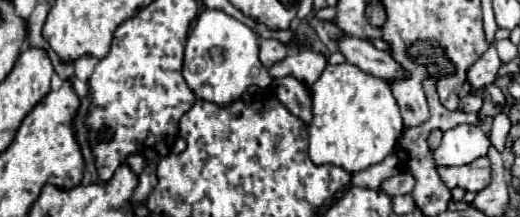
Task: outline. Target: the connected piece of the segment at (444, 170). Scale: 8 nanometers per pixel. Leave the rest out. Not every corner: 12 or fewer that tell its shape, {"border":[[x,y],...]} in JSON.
{"border":[[488,157],[436,167],[448,189],[478,193],[490,183]]}

